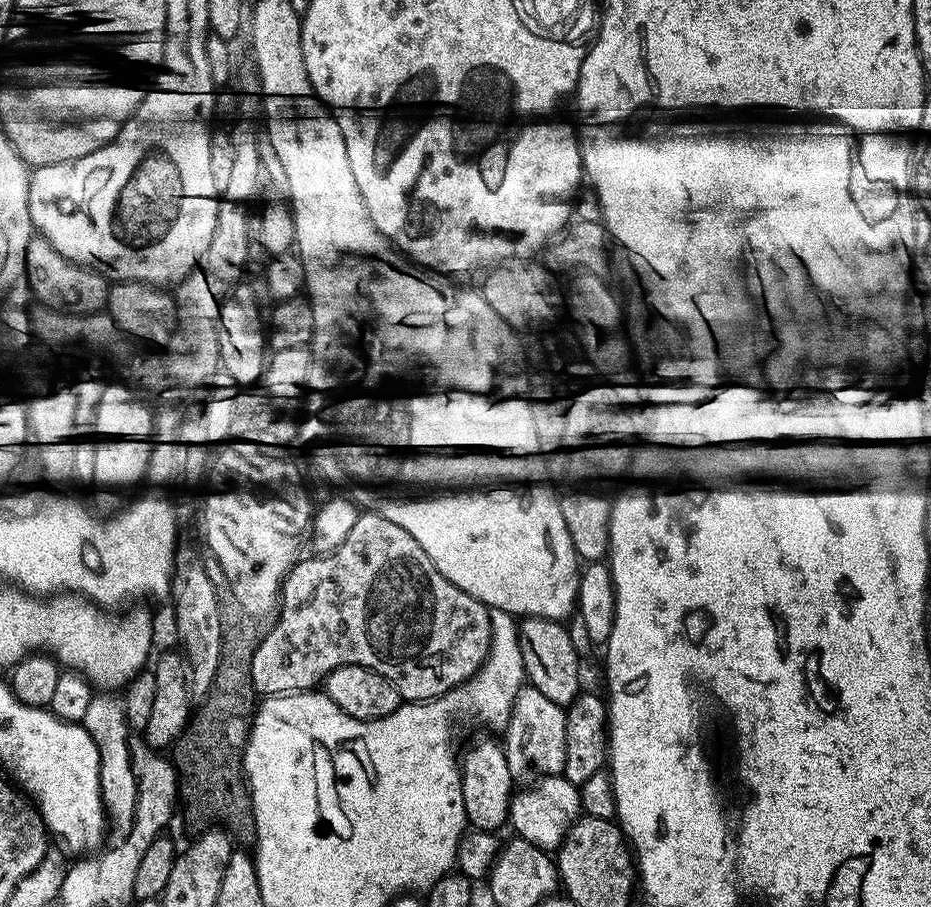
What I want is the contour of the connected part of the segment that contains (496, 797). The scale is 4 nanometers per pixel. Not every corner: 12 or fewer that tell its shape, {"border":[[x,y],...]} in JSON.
{"border":[[499,739],[459,761],[462,815],[476,830],[508,824],[514,795]]}

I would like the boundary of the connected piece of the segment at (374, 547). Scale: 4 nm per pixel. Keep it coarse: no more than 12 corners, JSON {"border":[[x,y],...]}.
{"border":[[374,511],[292,565],[253,658],[261,697],[342,666],[401,701],[468,681],[492,641]]}

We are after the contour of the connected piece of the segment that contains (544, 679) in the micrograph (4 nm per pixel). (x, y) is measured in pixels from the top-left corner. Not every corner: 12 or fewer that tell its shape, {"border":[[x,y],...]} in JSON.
{"border":[[526,616],[516,633],[527,683],[550,702],[582,691],[581,658],[558,620]]}

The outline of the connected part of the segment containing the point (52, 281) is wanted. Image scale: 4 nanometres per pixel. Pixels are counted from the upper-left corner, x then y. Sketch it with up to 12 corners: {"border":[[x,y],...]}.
{"border":[[39,234],[23,279],[38,304],[67,316],[108,307],[109,277],[75,264]]}

